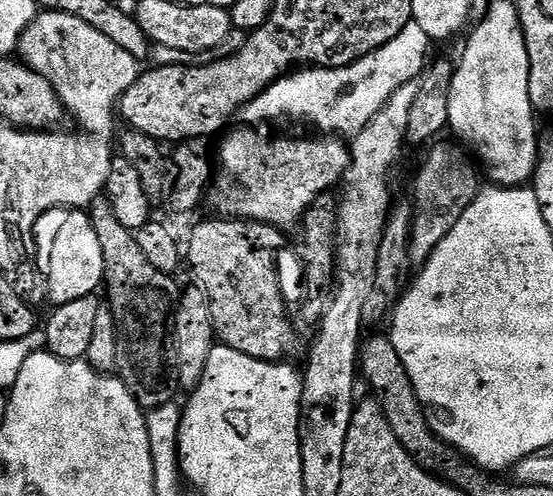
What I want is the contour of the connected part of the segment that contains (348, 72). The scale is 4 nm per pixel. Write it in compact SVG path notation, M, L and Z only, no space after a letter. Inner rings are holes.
M409 22L407 28L403 28L403 32L399 32L399 36L395 36L395 40L383 44L383 48L363 56L358 62L351 63L350 66L334 70L322 66L298 68L286 74L278 82L270 84L255 100L251 100L245 105L243 118L245 116L249 121L246 123L249 124L281 122L284 118L290 118L293 122L310 122L317 129L314 131L325 136L332 134L337 136L355 135L364 128L367 120L371 120L371 116L375 116L375 112L379 112L379 108L383 108L383 104L387 104L387 100L399 87L420 79L426 69L427 59L430 57L430 55L428 56L429 47L431 47L431 41L426 32L423 32L423 28L419 28L417 22Z

